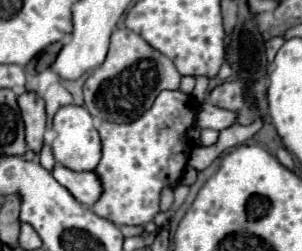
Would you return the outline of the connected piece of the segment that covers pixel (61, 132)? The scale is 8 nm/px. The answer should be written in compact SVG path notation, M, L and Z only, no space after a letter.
M66 105L54 115L54 159L72 171L94 171L100 163L100 135L92 115L78 105Z

